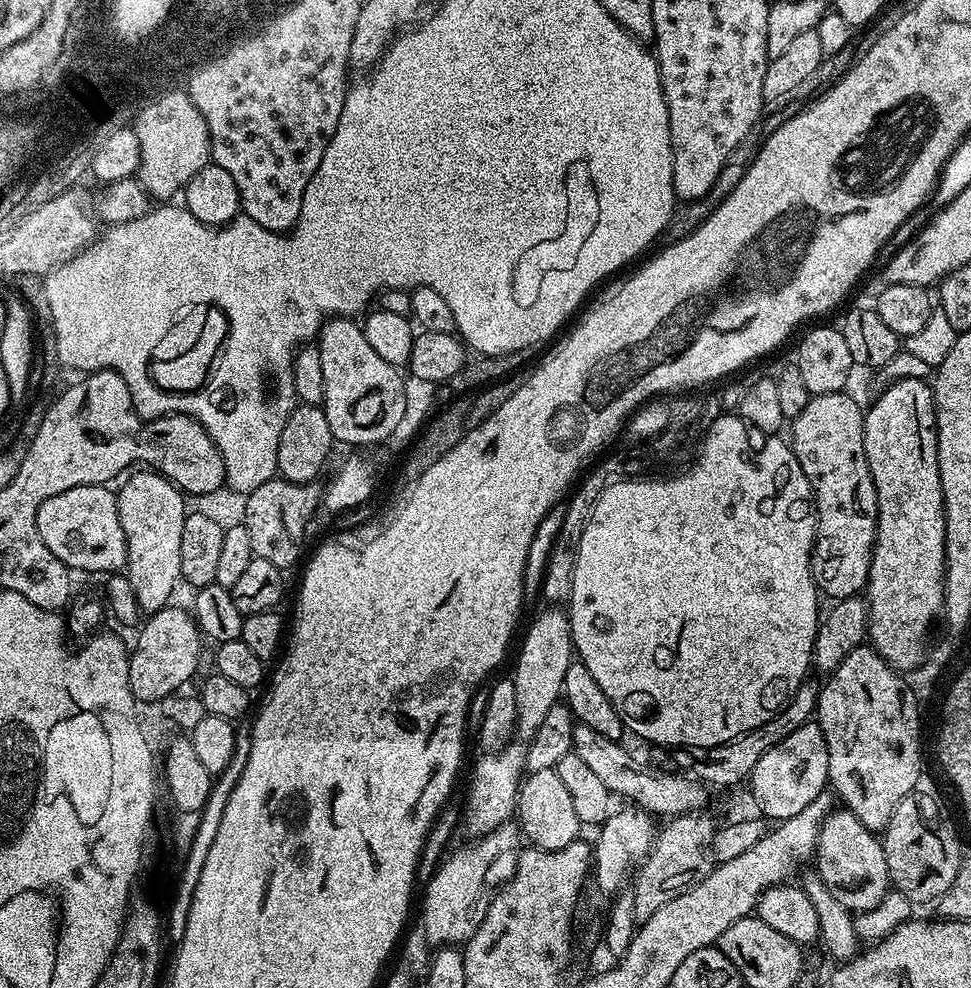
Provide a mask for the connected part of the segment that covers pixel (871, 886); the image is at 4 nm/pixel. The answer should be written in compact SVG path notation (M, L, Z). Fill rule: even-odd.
M843 806L829 812L820 824L814 871L822 878L826 890L853 914L874 910L890 889L883 843L877 833L862 826L854 813Z

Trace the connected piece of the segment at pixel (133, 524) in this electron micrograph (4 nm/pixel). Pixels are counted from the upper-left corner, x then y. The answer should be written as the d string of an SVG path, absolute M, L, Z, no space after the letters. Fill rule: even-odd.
M155 470L136 471L133 471L127 477L129 480L121 488L118 488L116 505L118 506L118 518L122 522L122 530L126 534L126 542L128 543L126 575L130 586L134 586L134 598L138 598L141 613L151 614L169 607L171 600L168 599L171 598L176 584L181 583L180 555L182 554L182 526L186 515L186 507L184 508L186 496L159 472Z

